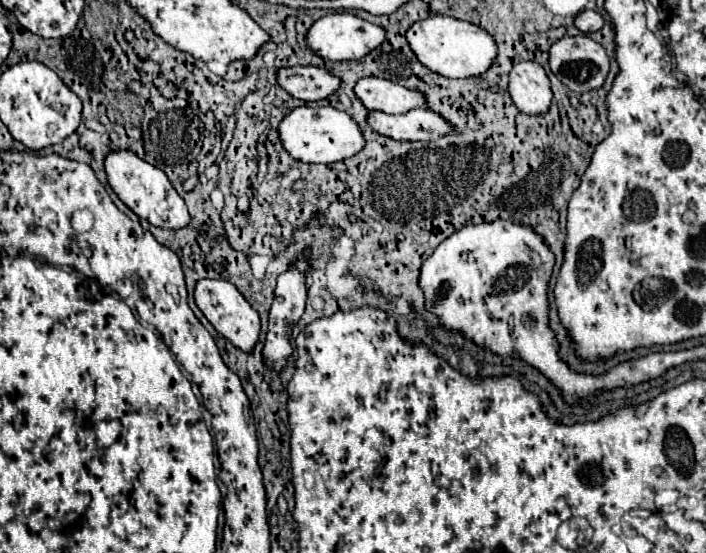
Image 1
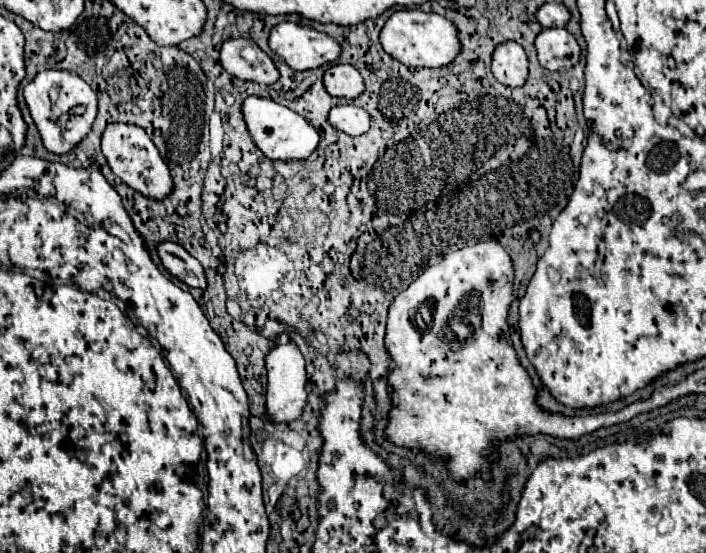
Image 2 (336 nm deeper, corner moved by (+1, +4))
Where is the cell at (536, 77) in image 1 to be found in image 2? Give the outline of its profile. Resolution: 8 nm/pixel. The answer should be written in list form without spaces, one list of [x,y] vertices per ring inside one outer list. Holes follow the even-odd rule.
[[[505,42],[497,46],[493,54],[491,72],[501,84],[509,88],[519,88],[527,82],[527,74],[529,74],[527,64],[529,62],[525,50],[517,42]]]

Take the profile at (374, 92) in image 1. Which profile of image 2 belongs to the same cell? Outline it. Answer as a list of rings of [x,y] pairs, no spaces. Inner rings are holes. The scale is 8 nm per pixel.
[[[335,64],[325,72],[325,90],[331,96],[353,100],[365,90],[365,82],[357,68],[349,64]]]

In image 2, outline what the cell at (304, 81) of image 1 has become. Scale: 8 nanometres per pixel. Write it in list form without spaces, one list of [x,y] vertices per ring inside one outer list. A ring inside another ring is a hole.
[[[237,38],[227,40],[221,46],[221,66],[235,78],[251,80],[257,84],[275,84],[279,70],[269,54],[265,54],[253,40]]]

